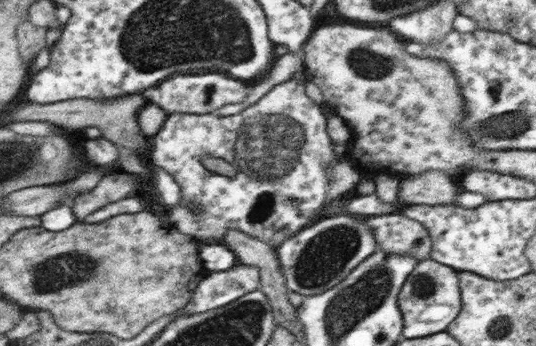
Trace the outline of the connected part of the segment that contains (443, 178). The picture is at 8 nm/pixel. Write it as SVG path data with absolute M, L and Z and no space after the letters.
M437 170L426 171L416 178L399 181L397 199L406 205L448 205L458 195L451 177Z

